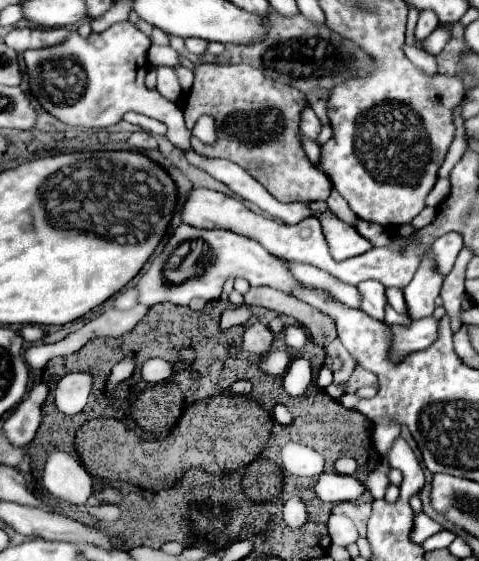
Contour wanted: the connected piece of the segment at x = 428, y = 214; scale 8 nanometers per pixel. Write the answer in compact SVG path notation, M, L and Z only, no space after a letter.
M427 206L425 210L421 210L421 214L419 214L417 218L413 218L413 220L411 220L411 224L413 224L415 228L425 228L427 224L431 224L431 222L435 220L435 216L437 216L437 208Z

